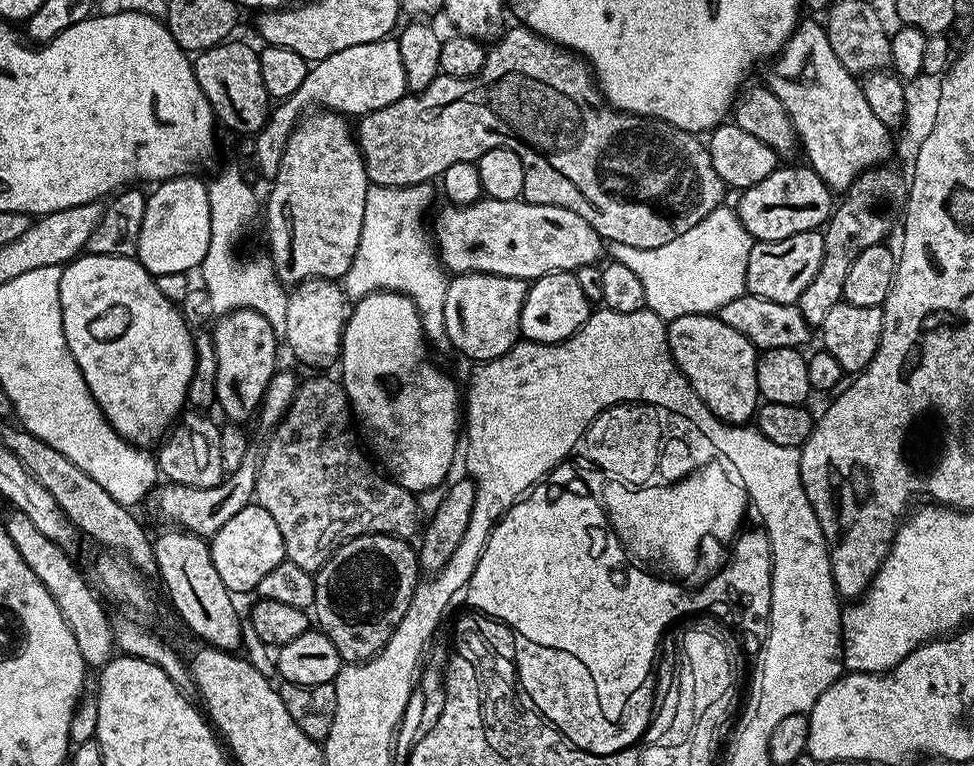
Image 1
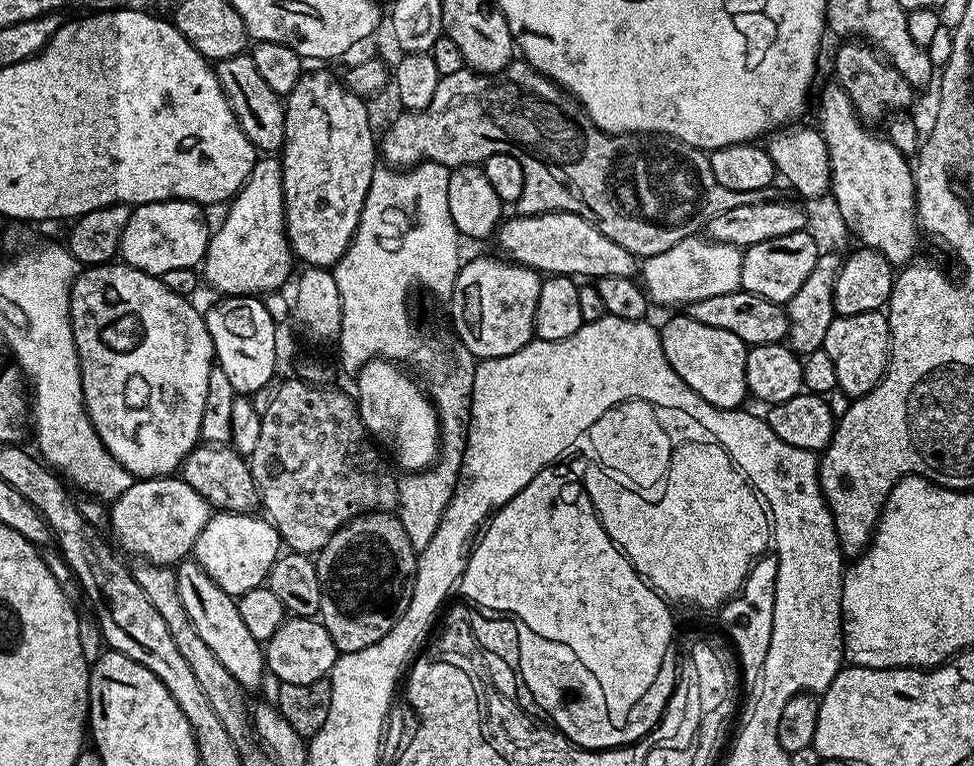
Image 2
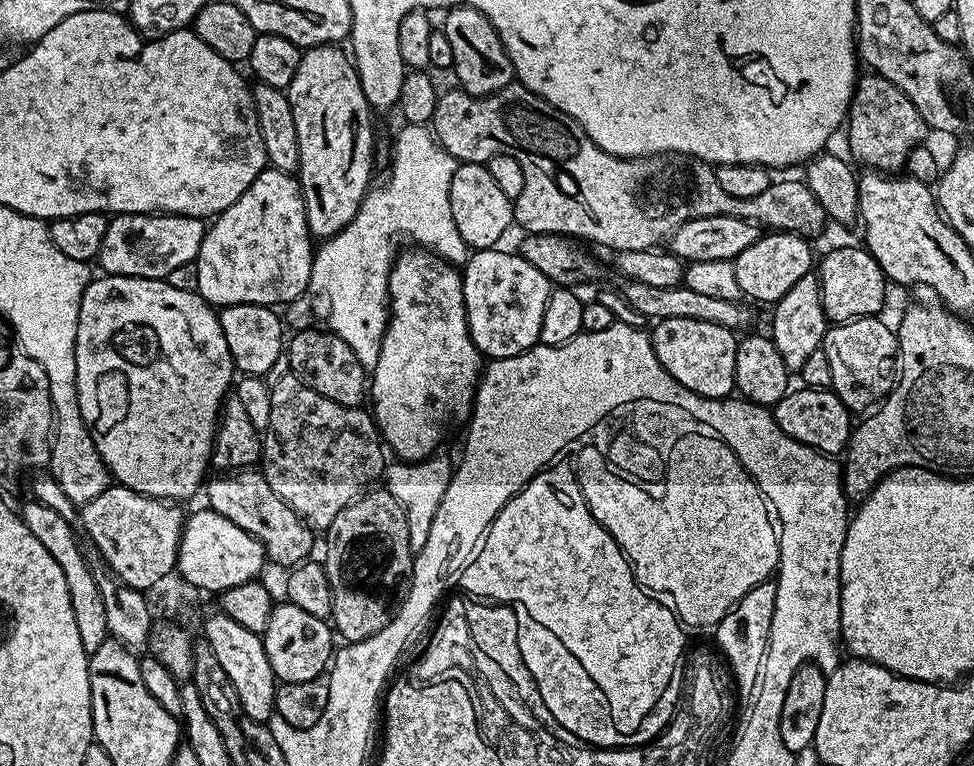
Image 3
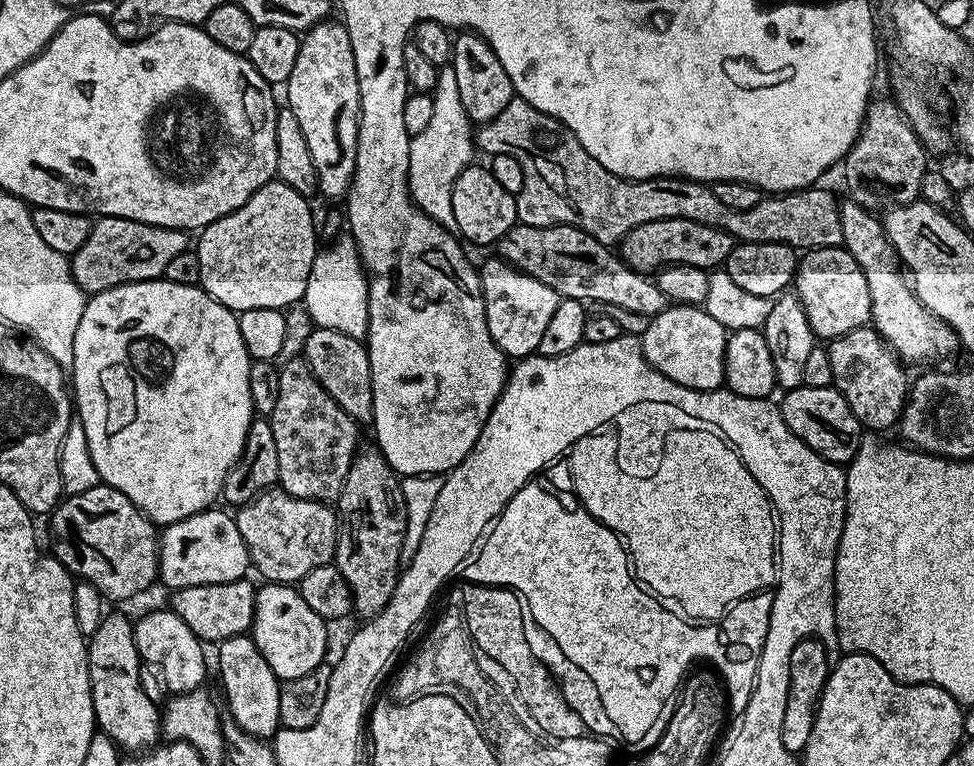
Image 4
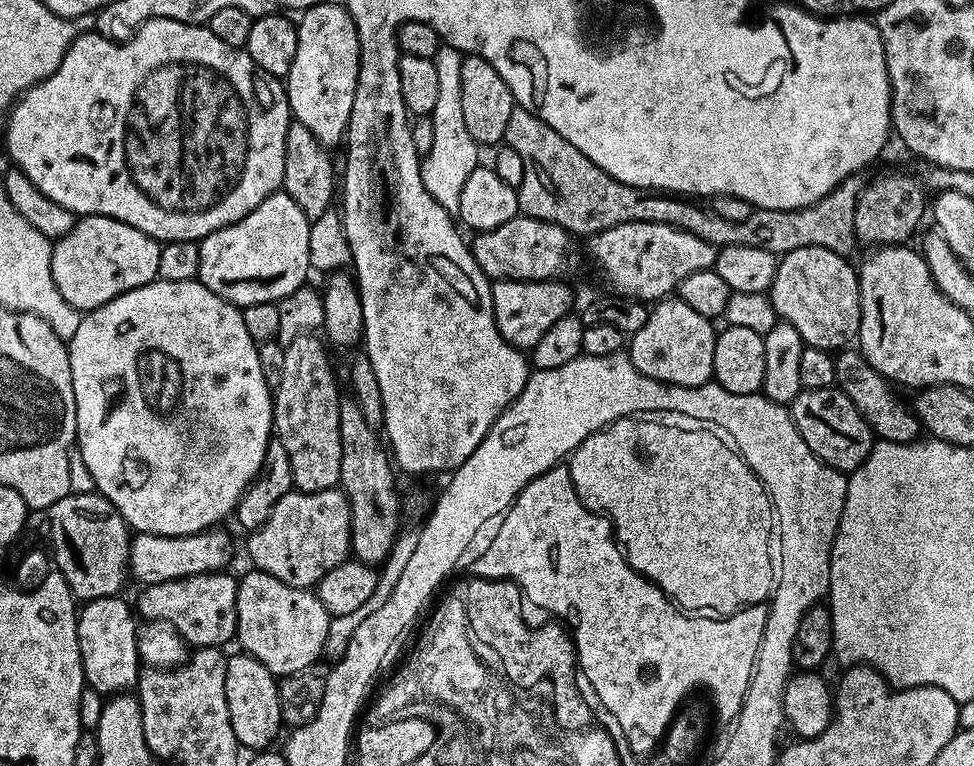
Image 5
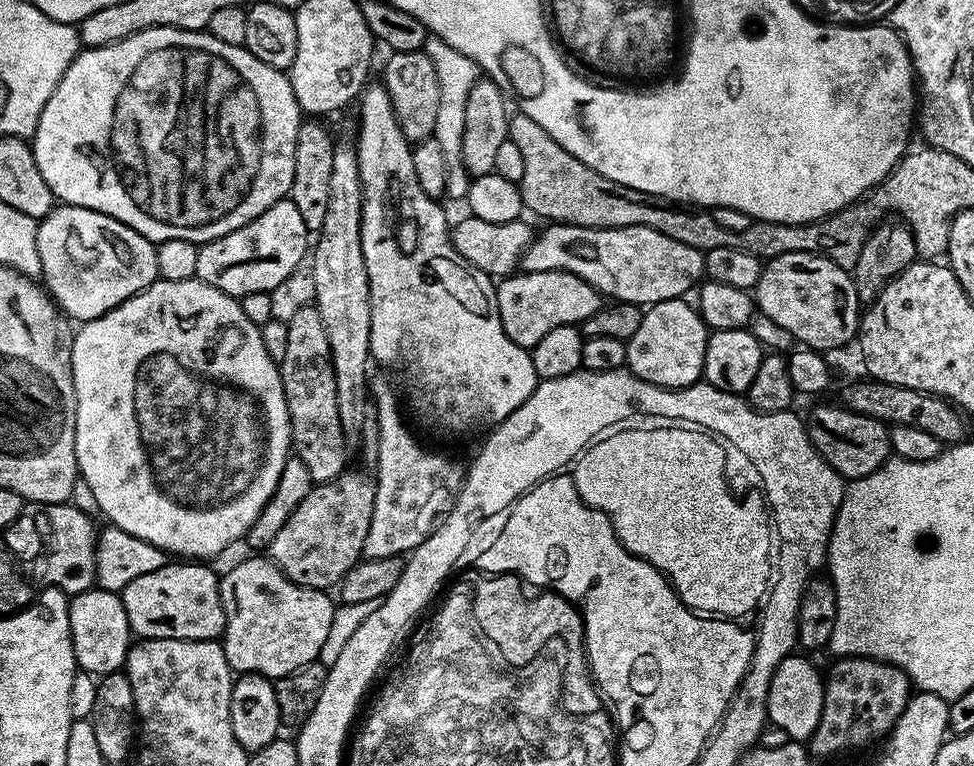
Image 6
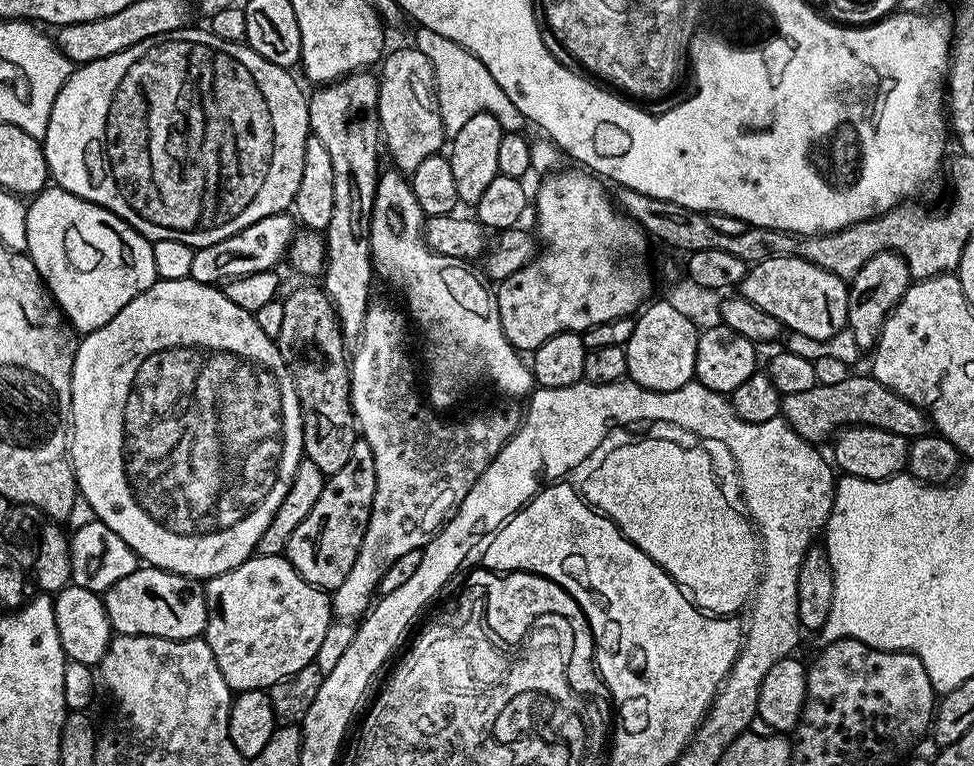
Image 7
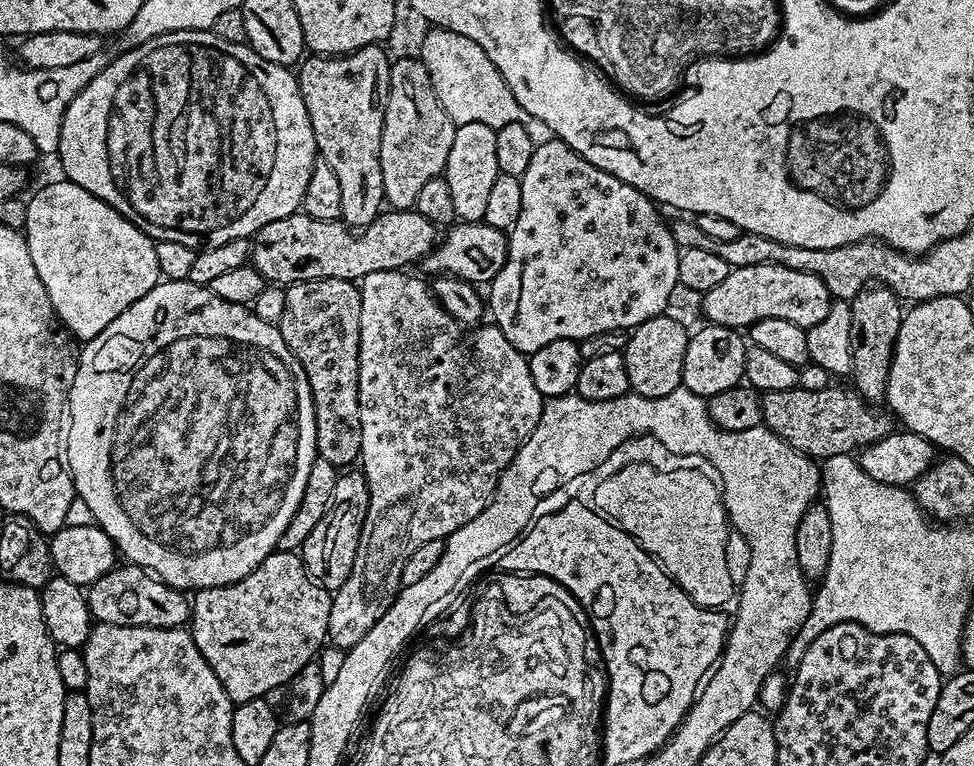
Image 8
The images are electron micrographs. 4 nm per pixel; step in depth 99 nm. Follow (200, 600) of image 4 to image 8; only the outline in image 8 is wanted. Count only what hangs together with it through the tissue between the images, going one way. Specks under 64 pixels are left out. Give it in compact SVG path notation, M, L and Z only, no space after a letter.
M131 562L121 563L87 585L86 595L93 621L102 624L178 628L190 620L190 600L181 589L170 587L147 568L139 568Z

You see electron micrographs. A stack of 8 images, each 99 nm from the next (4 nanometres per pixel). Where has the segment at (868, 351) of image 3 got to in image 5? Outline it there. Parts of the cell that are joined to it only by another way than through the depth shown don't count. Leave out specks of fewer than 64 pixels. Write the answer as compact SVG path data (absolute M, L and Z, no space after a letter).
M840 350L835 353L836 358L836 384L854 402L858 414L866 418L866 422L872 428L873 437L886 442L902 442L910 444L914 440L921 439L922 429L920 421L916 419L913 409L908 408L892 393L893 385L866 362L859 350Z

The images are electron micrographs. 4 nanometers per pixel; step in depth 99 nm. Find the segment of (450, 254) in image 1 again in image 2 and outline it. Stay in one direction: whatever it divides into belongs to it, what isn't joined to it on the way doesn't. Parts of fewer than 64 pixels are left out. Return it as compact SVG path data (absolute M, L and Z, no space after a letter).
M543 212L537 216L513 215L513 220L505 219L498 229L500 248L505 257L514 264L524 264L534 268L541 274L555 274L573 278L599 278L613 276L614 278L635 277L638 272L637 257L632 255L626 246L618 246L618 242L610 242L602 230L598 230L586 218L569 212Z

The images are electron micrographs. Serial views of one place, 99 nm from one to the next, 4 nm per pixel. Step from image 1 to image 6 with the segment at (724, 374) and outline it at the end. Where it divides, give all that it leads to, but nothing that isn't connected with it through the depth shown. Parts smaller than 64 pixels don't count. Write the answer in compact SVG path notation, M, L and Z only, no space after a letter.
M684 298L667 300L645 311L642 326L638 326L637 332L626 341L627 371L659 388L689 388L701 379L710 329L699 311L693 305L691 308L688 302Z

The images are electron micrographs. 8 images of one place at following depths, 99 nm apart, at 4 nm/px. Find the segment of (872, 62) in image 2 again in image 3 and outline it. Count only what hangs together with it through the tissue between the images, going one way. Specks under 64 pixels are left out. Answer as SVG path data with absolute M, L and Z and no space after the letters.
M875 74L867 75L857 79L852 101L848 104L846 129L851 159L857 165L865 164L865 169L896 174L907 165L909 154L927 141L924 139L930 135L930 129L922 114L914 110L914 102L910 102L894 82Z

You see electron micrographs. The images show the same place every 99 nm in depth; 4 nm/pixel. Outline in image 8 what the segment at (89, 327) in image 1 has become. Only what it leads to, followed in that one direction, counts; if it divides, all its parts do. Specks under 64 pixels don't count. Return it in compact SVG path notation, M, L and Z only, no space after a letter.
M189 279L164 280L149 290L142 298L138 298L138 302L134 302L126 310L122 310L122 314L118 314L118 318L114 318L114 322L110 322L110 326L106 326L106 330L102 330L102 334L87 341L79 353L72 389L68 391L66 409L66 467L72 474L72 484L76 488L77 497L81 501L84 499L84 504L88 507L89 514L92 515L89 517L99 524L100 529L112 539L119 555L125 561L137 564L139 568L147 568L152 575L157 576L172 588L199 590L202 588L221 588L227 584L233 584L246 578L269 554L277 551L278 538L282 538L282 530L286 530L286 526L290 526L290 518L294 518L294 510L298 510L298 502L302 502L302 490L306 490L306 478L310 474L310 466L314 466L317 459L316 419L314 418L314 402L310 394L310 382L306 382L304 368L290 350L290 346L286 346L279 327L270 322L262 322L262 318L258 318L252 313L251 307L226 302L222 298L218 298L218 294L214 294L205 285L194 284Z

